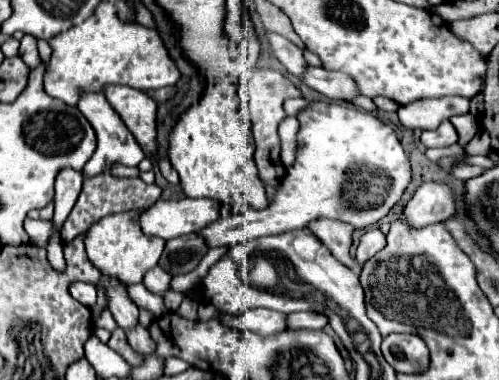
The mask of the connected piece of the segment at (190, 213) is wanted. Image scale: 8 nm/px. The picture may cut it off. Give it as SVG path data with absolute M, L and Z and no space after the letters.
M182 198L182 200L158 200L154 206L140 212L136 222L146 236L172 240L174 236L198 232L200 228L208 226L220 216L224 216L224 212L214 200Z

